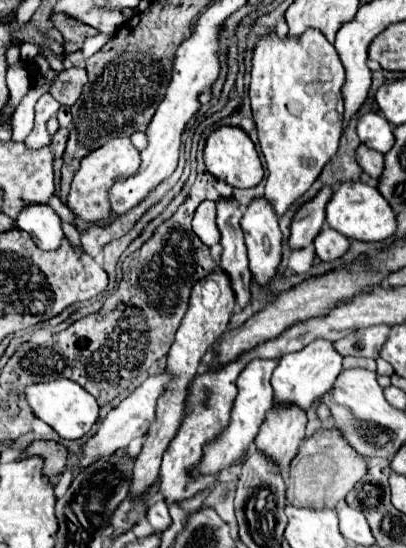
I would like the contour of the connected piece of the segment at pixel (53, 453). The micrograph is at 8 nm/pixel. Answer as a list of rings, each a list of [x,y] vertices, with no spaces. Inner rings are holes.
[[[35,440],[25,448],[25,454],[27,456],[39,454],[45,458],[43,474],[47,478],[53,478],[59,472],[63,472],[63,468],[67,468],[67,462],[69,462],[69,450],[63,444],[53,440]]]

